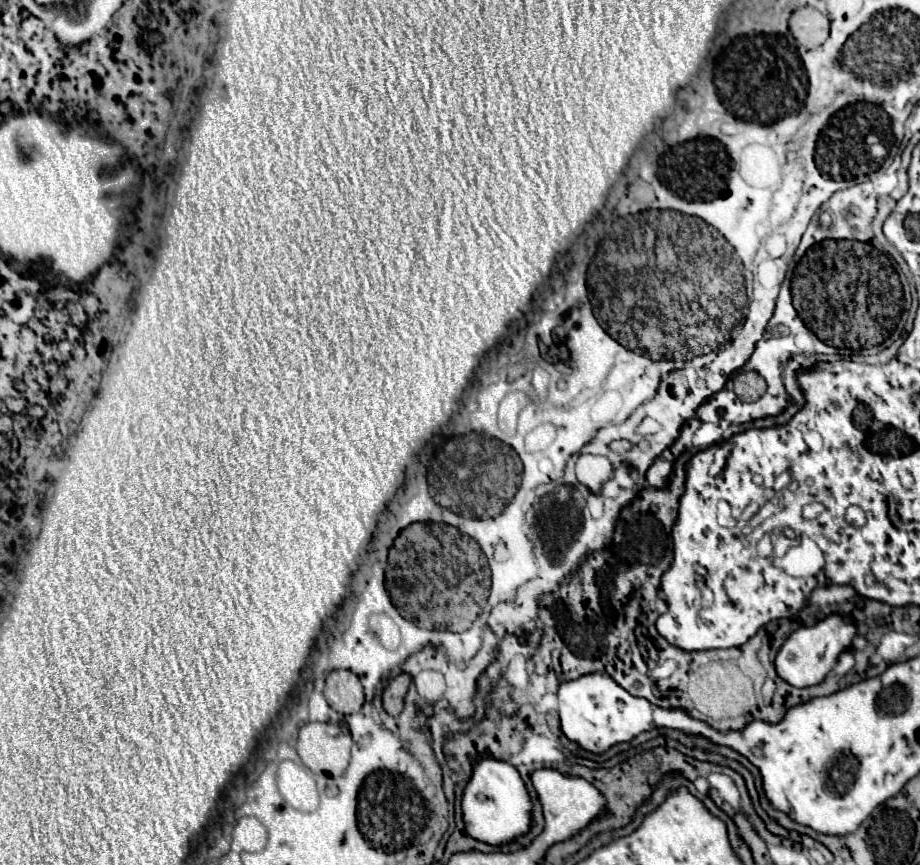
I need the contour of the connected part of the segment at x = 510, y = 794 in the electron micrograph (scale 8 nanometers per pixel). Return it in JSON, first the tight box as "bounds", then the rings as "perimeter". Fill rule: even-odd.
{"bounds":[463,756,533,846],"perimeter":[[[483,756],[483,760],[473,766],[473,776],[463,790],[463,820],[465,830],[471,838],[491,846],[513,842],[531,830],[531,810],[533,804],[525,788],[525,782],[511,764]]]}

